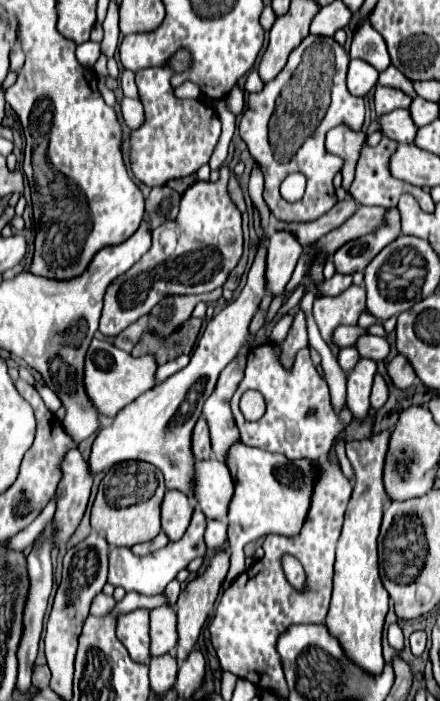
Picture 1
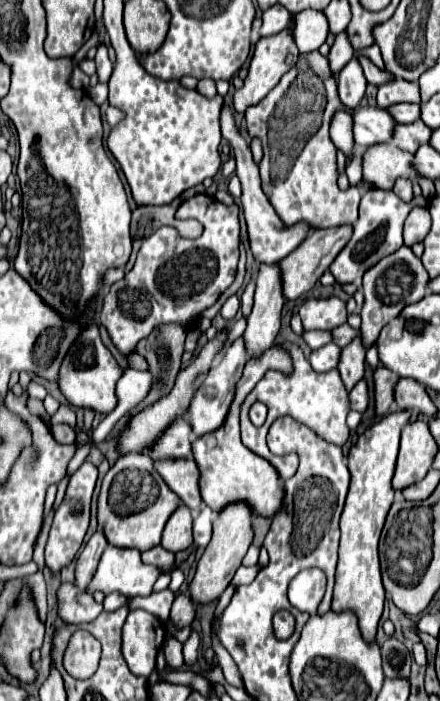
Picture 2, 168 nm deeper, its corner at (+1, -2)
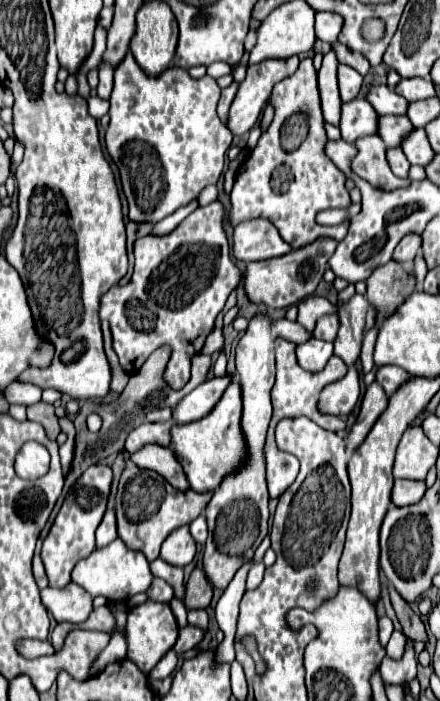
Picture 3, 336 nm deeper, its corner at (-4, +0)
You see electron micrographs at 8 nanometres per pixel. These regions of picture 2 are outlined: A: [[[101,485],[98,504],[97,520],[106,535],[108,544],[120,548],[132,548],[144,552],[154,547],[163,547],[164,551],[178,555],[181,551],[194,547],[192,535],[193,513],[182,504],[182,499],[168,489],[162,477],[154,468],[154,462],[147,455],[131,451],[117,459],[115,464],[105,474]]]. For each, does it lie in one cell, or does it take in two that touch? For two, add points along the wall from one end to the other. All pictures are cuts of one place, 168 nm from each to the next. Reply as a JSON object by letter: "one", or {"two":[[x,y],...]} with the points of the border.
{"A":{"two":[[182,505],[166,521],[161,531],[160,545]]}}

